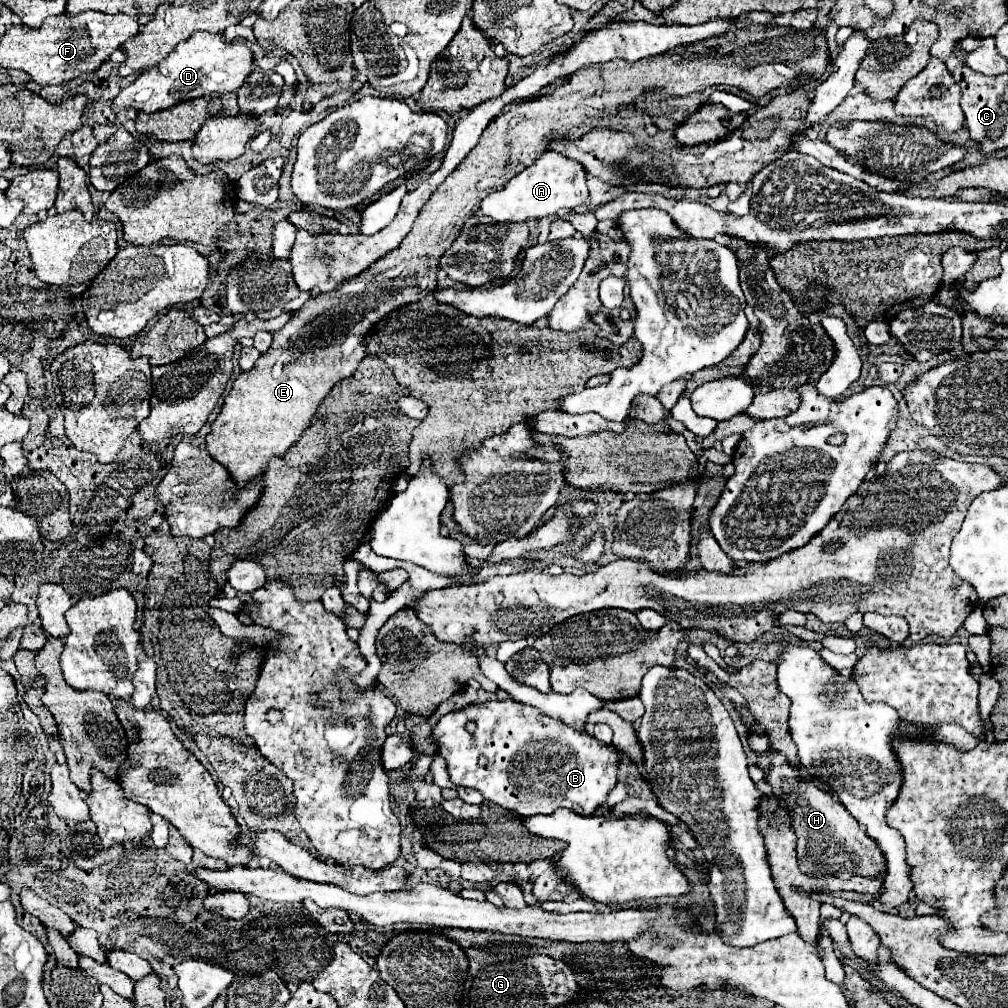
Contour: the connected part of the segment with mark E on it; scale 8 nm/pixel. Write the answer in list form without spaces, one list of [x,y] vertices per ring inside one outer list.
[[[749,25],[743,27],[743,31],[729,31],[725,35],[705,39],[699,43],[691,43],[687,47],[675,47],[675,51],[667,51],[667,55],[653,55],[651,59],[639,59],[635,63],[623,61],[623,59],[611,59],[599,67],[585,67],[583,71],[577,71],[571,75],[571,79],[555,89],[549,95],[543,95],[539,99],[531,99],[521,107],[511,109],[509,113],[499,115],[481,135],[479,143],[471,149],[467,159],[439,185],[439,189],[431,195],[431,199],[423,205],[423,211],[419,211],[413,229],[409,235],[401,241],[401,245],[387,253],[385,257],[377,259],[369,269],[365,269],[361,275],[349,279],[339,289],[321,293],[317,297],[311,297],[287,323],[283,329],[273,333],[273,343],[263,353],[251,371],[243,371],[229,391],[229,395],[223,401],[221,413],[211,423],[211,433],[205,437],[209,455],[219,461],[231,475],[231,479],[237,483],[237,487],[243,487],[251,483],[255,477],[263,475],[269,461],[273,457],[285,457],[287,451],[299,441],[303,431],[311,425],[311,419],[317,413],[317,407],[325,399],[325,395],[333,389],[335,383],[341,379],[353,375],[361,359],[367,355],[363,345],[363,335],[379,321],[383,315],[391,313],[393,309],[423,299],[429,291],[437,285],[437,267],[441,255],[453,245],[455,237],[459,235],[459,227],[479,209],[481,201],[507,185],[511,177],[515,177],[519,171],[529,167],[545,149],[545,137],[565,137],[571,133],[575,125],[579,125],[587,117],[609,117],[619,111],[619,105],[627,105],[639,99],[639,95],[647,91],[661,91],[663,97],[669,95],[689,95],[693,91],[703,91],[711,85],[729,85],[739,87],[747,91],[753,97],[761,97],[769,93],[775,87],[785,87],[791,81],[795,81],[801,73],[813,73],[813,77],[819,77],[829,61],[829,45],[825,39],[825,33],[817,27],[795,31],[791,27],[763,27],[763,25]]]

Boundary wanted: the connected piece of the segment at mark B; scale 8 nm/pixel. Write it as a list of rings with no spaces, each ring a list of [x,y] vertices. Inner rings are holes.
[[[513,699],[473,703],[459,711],[443,715],[433,727],[433,743],[437,747],[437,755],[441,755],[447,761],[447,773],[453,785],[477,789],[487,801],[501,805],[503,809],[515,811],[521,817],[537,813],[549,815],[559,807],[573,807],[581,815],[591,815],[605,805],[607,793],[617,783],[619,757],[613,745],[599,743],[595,737],[587,733],[577,733],[569,725],[543,715],[535,707],[515,703]],[[467,721],[477,723],[475,733],[467,733]]]

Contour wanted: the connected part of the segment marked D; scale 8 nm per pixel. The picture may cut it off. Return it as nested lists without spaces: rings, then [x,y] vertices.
[[[199,31],[191,35],[187,41],[179,43],[165,59],[161,59],[155,67],[143,71],[131,85],[121,89],[121,93],[113,101],[113,109],[129,109],[135,107],[145,113],[153,113],[159,109],[173,107],[179,101],[213,95],[213,93],[233,93],[245,81],[247,75],[255,69],[255,57],[249,49],[247,41],[225,41],[225,35],[211,35],[207,31]]]

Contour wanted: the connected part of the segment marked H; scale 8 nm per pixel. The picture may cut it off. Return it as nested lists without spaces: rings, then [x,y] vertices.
[[[777,755],[767,773],[767,781],[773,787],[773,795],[781,799],[783,807],[791,811],[793,827],[797,833],[797,859],[799,869],[807,875],[837,875],[841,879],[849,879],[853,875],[863,877],[881,877],[887,875],[887,859],[879,845],[867,837],[867,833],[859,827],[853,815],[827,791],[815,787],[809,781],[799,779],[793,767]]]

